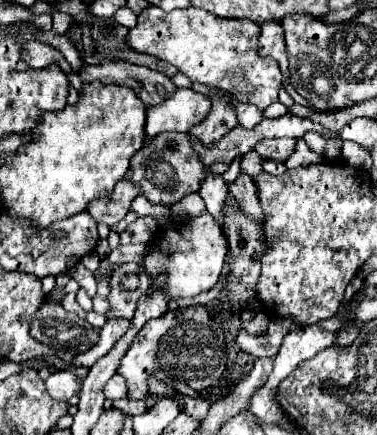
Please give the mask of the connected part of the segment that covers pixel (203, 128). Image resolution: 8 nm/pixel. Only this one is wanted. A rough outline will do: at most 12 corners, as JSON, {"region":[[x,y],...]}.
{"region":[[232,96],[212,98],[208,120],[190,136],[210,146],[238,126]]}

